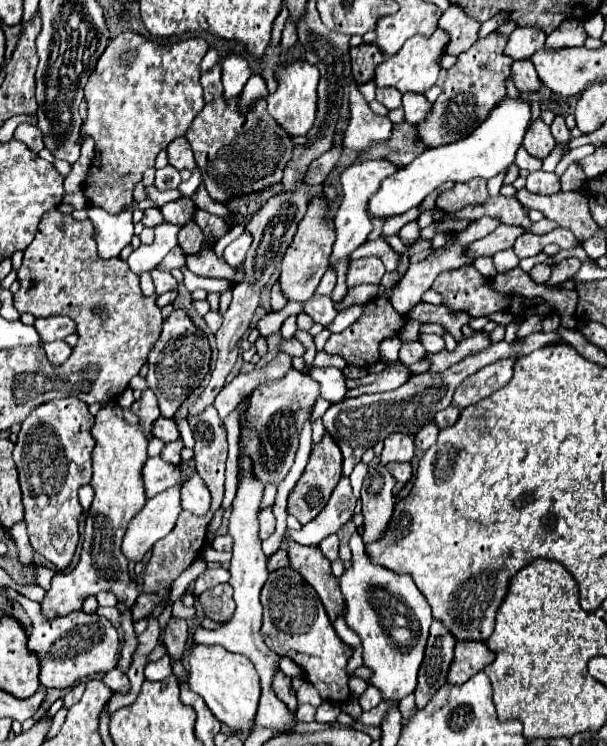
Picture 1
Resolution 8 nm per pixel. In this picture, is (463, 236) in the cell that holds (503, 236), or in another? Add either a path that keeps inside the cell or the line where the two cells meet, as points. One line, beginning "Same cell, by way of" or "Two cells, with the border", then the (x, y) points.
Two cells, with the border (467, 244), (483, 239), (492, 231), (495, 231), (501, 224)

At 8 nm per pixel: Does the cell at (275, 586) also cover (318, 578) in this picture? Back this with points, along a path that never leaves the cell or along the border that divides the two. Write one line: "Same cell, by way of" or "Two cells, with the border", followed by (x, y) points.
Two cells, with the border (290, 566), (298, 571), (315, 589), (332, 622)

